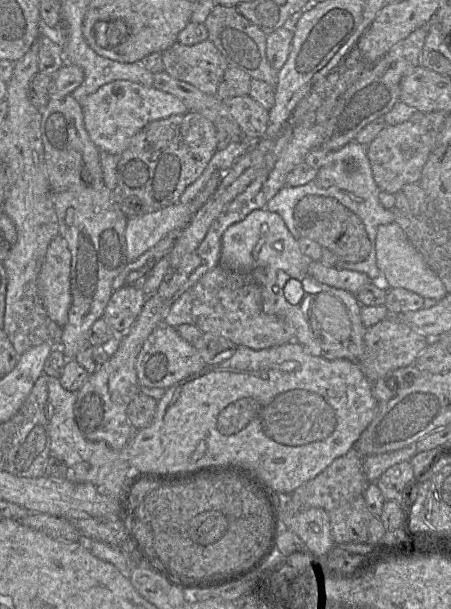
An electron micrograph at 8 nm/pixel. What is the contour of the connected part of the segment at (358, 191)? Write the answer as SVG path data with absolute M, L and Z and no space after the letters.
M351 141L338 150L328 152L322 167L312 181L297 187L285 185L267 202L265 209L279 214L294 239L299 240L301 236L294 222L296 204L308 195L319 195L336 199L361 219L371 242L371 250L365 261L360 263L345 262L343 268L364 273L373 281L381 274L377 266L375 248L378 227L393 223L395 220L393 210L386 209L381 205L379 193L380 190L373 178L371 164L367 155L367 145Z

